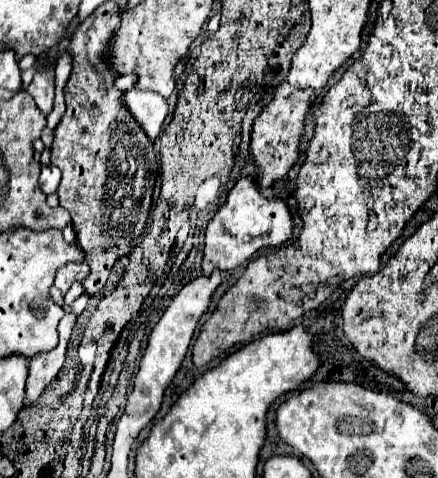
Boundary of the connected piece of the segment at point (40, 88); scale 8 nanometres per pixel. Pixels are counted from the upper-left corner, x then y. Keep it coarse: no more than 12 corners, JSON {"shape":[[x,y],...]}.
{"shape":[[37,71],[27,87],[45,115],[53,107],[55,73]]}

